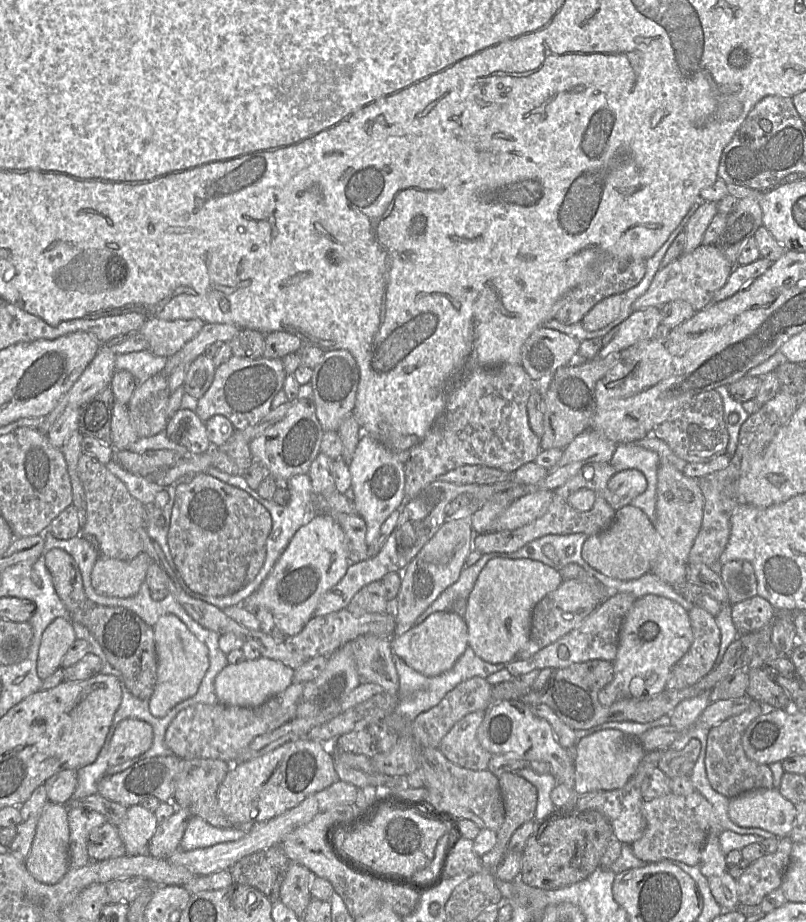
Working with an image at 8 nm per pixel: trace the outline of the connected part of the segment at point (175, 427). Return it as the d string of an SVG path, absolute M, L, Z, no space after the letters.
M182 409L168 420L166 426L167 437L193 454L209 452L213 446L207 436L206 424L195 411Z

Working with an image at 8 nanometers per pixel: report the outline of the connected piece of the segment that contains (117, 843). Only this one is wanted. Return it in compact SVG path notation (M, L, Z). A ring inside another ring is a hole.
M105 822L90 832L87 850L89 856L94 860L105 860L126 855L125 846L117 828L109 822Z

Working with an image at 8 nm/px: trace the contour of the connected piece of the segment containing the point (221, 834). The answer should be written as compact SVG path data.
M191 816L180 841L179 849L190 851L220 843L237 841L245 835L246 831L247 829L236 827L216 827L200 817Z

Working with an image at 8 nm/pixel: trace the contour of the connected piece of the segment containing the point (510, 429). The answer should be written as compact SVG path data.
M500 364L473 370L449 394L443 411L436 417L425 437L410 450L405 463L405 498L419 494L430 483L462 465L483 465L514 473L518 468L535 461L540 451L540 438L530 427L527 403L533 380L521 364Z

